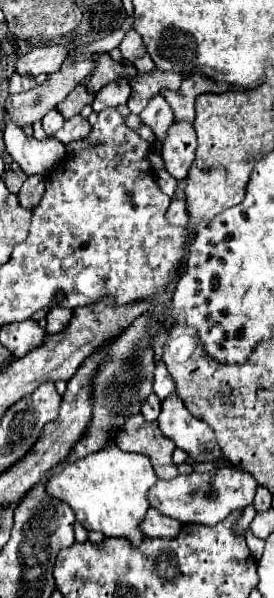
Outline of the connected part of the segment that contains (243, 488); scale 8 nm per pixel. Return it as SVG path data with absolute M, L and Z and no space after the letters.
M217 468L213 472L191 472L191 474L179 474L171 480L159 480L149 490L149 504L163 512L165 516L171 516L183 524L205 524L215 526L217 522L225 520L235 510L245 510L257 492L257 480L249 476L249 472L239 468Z

